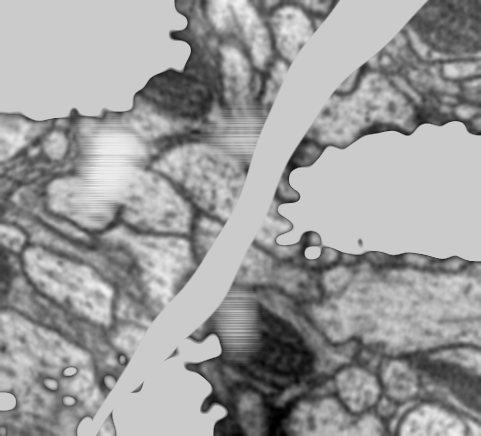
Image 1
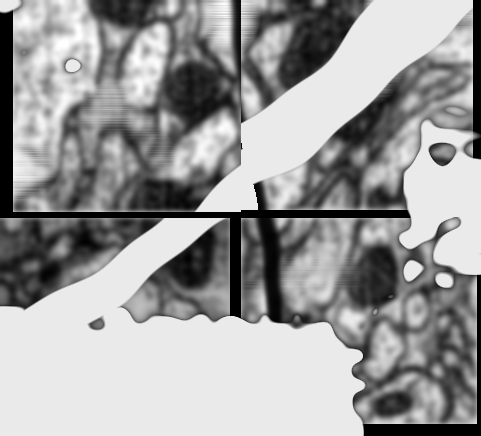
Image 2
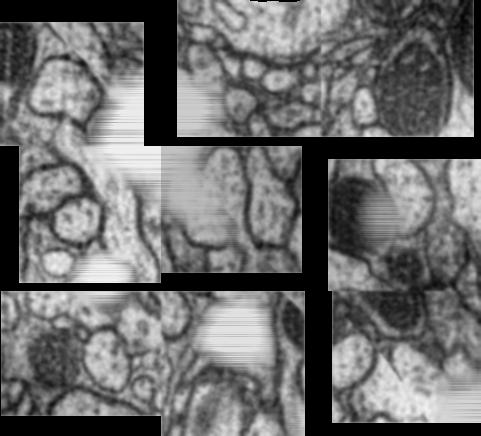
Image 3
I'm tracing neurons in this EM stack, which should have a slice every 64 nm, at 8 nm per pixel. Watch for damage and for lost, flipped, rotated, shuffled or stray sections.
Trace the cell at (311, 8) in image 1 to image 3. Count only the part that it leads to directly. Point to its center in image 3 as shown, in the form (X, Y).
(42, 191)

